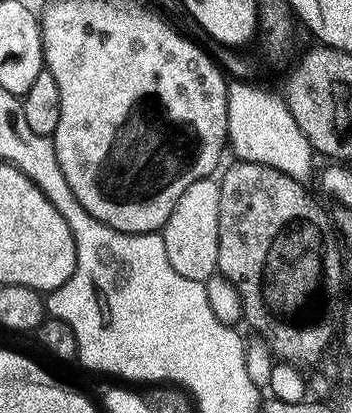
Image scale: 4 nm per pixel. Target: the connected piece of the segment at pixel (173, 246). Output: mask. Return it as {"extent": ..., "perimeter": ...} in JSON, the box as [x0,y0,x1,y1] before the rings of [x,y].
{"extent":[161,178,221,284],"perimeter":[[[205,178],[196,180],[191,183],[183,195],[179,197],[179,202],[175,203],[175,208],[171,211],[171,216],[161,230],[161,238],[167,252],[167,259],[170,260],[171,267],[179,275],[191,282],[204,284],[208,278],[217,273],[218,265],[218,225],[219,225],[219,191],[221,190],[220,182],[216,178]]]}

